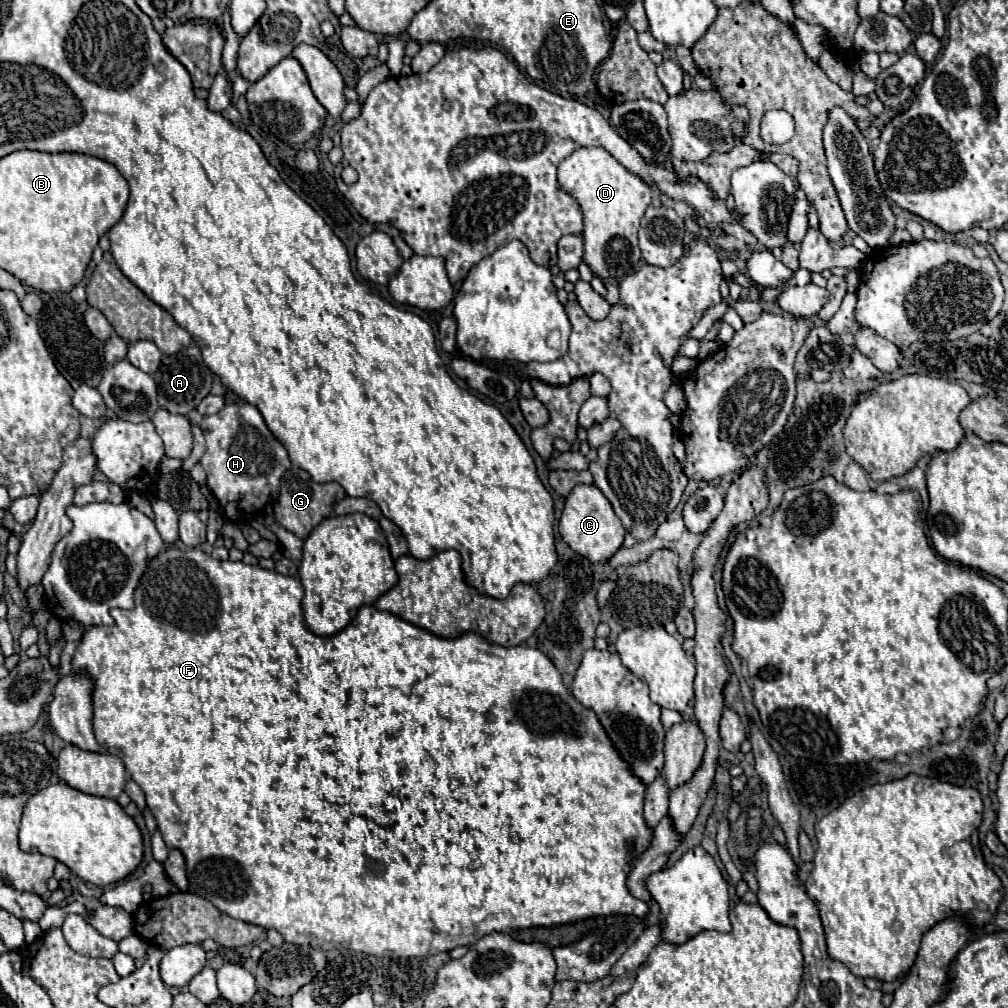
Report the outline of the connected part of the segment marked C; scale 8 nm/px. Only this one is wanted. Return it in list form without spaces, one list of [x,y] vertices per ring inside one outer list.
[[[583,483],[575,485],[565,499],[565,507],[559,519],[559,533],[575,553],[589,557],[589,561],[607,561],[623,545],[625,537],[625,529],[619,517],[613,513],[609,499],[595,485]]]

